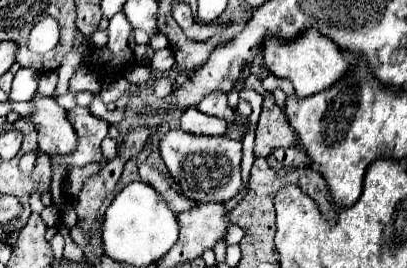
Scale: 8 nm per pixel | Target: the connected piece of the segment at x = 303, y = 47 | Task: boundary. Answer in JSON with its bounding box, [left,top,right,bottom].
[263,31,353,97]

